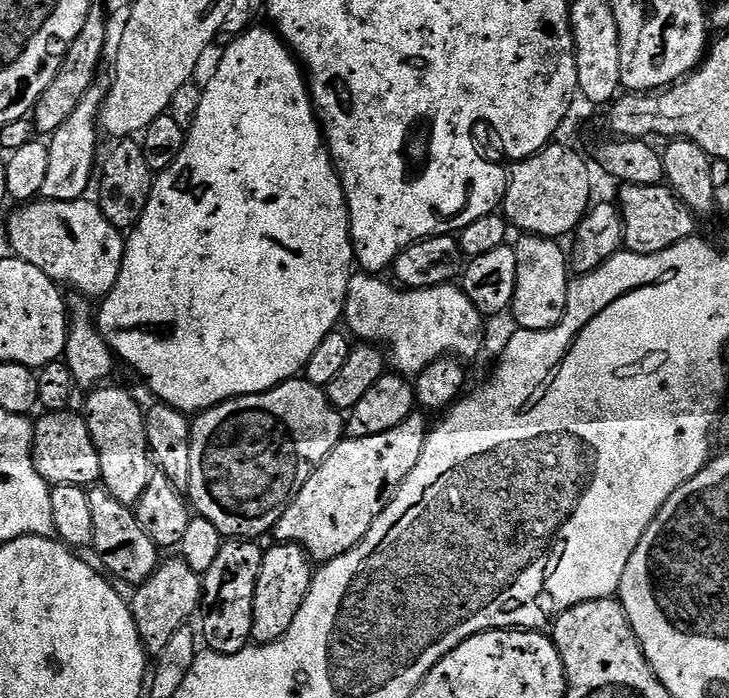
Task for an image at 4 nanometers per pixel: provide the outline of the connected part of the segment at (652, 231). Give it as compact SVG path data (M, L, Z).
M620 184L620 213L624 215L624 248L634 254L658 254L686 238L697 235L697 213L692 212L677 198L675 192L664 184L634 186Z

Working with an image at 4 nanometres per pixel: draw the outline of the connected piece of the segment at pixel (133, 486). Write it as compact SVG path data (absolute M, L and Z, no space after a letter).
M113 382L97 386L87 393L83 411L86 413L90 438L100 452L99 483L118 502L134 506L146 494L146 486L154 471L154 461L148 450L145 409L124 388Z

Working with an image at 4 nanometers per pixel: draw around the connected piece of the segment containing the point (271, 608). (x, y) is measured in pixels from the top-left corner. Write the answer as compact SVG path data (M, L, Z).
M276 542L273 543L273 545L272 549L269 547L264 553L264 557L262 558L262 570L258 574L258 586L254 590L254 626L252 627L252 638L257 645L278 642L286 633L288 633L290 626L294 626L294 618L298 618L298 610L302 610L302 602L306 602L306 594L310 590L312 577L314 575L313 561L308 559L308 554L304 549L298 547L297 544L285 544L283 542Z

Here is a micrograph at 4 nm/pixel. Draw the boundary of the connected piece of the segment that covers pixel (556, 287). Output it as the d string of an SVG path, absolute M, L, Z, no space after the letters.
M527 234L519 237L521 240L514 244L518 258L518 286L514 286L514 298L510 316L516 319L517 329L525 328L535 332L544 332L562 322L568 305L568 286L570 283L570 256L567 251L559 248L555 239L546 236L530 236Z

